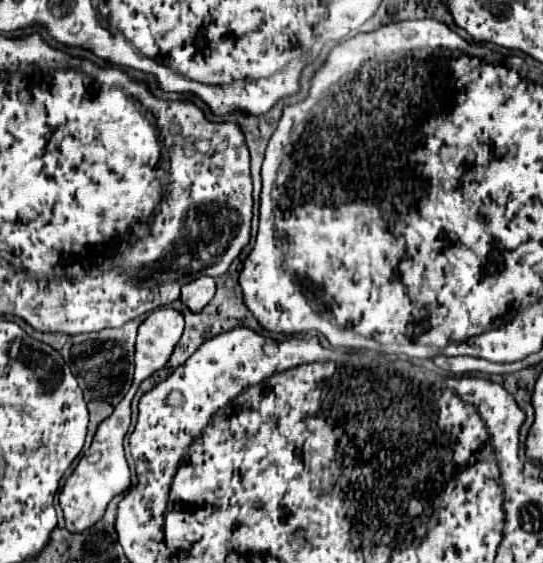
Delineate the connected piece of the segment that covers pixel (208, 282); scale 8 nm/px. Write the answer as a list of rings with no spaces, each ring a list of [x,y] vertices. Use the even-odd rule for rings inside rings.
[[[200,276],[192,280],[190,284],[182,286],[182,296],[180,300],[192,310],[192,312],[202,312],[206,304],[214,298],[216,294],[216,280],[210,276]]]

